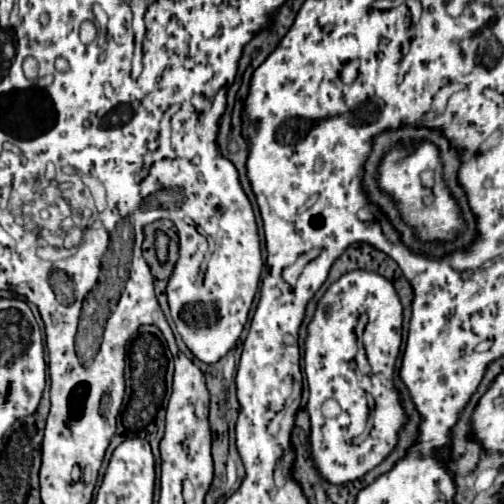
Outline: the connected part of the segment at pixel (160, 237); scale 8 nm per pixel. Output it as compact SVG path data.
M158 230L154 234L154 250L156 250L156 258L160 264L168 262L168 244L170 244L170 238L162 230Z

